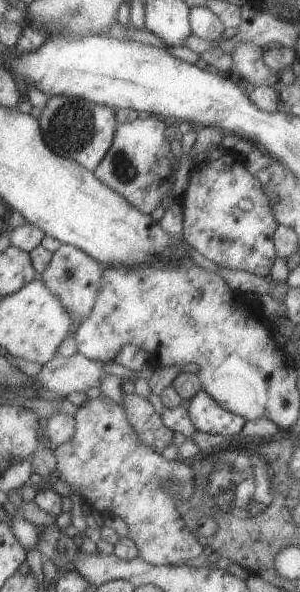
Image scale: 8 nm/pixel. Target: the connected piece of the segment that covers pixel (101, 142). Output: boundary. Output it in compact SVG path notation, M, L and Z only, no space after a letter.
M72 95L48 97L39 120L45 141L56 154L78 161L92 172L100 168L100 163L104 161L104 157L107 157L107 154L111 152L116 131L121 125L117 111L111 106L99 105L84 99L84 97L72 97Z

